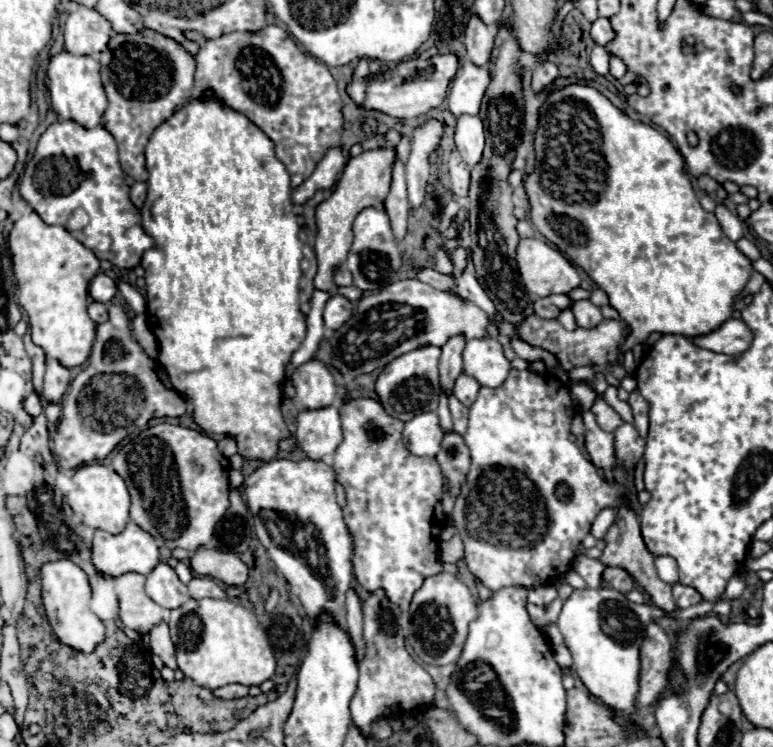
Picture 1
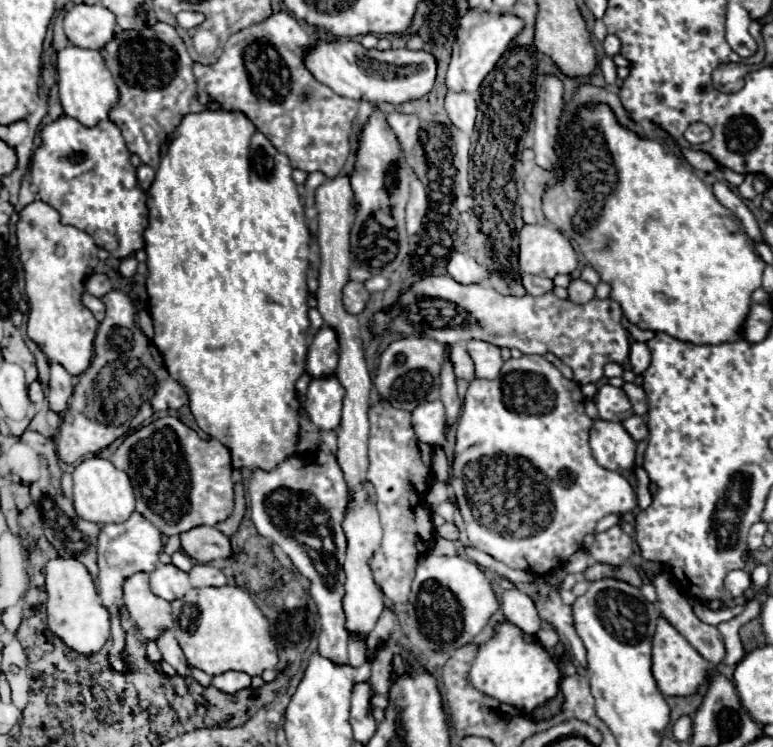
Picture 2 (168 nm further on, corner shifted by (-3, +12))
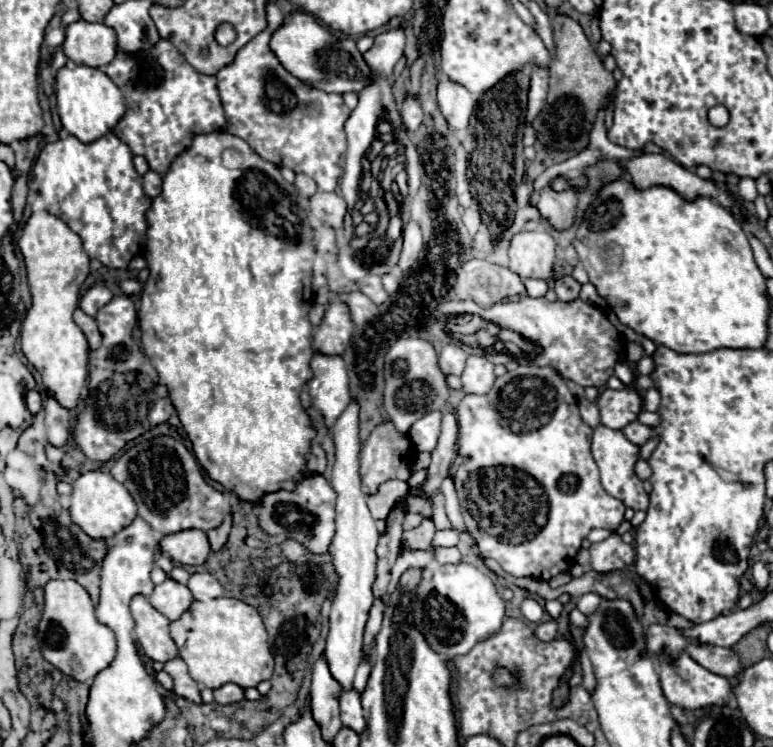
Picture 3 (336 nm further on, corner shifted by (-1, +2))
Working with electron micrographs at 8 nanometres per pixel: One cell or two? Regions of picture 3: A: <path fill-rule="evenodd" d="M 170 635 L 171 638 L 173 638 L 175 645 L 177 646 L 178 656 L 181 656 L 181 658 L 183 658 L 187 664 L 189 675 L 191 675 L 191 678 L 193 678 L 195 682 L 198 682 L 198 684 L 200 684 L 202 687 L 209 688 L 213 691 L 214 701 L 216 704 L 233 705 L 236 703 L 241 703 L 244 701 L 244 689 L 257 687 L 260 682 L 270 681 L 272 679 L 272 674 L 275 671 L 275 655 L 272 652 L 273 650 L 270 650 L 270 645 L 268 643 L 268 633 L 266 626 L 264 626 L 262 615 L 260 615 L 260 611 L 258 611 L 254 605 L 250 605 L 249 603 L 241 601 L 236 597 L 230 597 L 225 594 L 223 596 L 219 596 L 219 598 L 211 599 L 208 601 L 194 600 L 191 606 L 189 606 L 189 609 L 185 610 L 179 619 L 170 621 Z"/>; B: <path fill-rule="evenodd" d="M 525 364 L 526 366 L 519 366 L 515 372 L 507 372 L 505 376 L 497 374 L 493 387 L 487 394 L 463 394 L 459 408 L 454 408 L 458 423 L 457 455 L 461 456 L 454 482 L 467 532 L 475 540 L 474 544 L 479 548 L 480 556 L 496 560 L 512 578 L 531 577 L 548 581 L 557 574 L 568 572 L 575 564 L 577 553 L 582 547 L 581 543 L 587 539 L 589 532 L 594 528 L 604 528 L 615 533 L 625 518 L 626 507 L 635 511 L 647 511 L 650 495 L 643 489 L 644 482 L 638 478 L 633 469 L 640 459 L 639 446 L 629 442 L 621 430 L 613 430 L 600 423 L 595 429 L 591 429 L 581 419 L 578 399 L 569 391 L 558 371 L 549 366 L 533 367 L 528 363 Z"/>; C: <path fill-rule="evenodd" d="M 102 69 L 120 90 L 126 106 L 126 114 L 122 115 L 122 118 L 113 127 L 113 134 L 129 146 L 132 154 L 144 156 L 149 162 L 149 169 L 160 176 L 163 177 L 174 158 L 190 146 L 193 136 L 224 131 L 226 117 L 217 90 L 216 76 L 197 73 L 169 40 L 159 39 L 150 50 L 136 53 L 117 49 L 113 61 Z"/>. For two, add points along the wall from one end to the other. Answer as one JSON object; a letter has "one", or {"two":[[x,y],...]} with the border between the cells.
{"A":{"two":[[244,688],[236,683],[228,682],[212,690]]},"B":{"two":[[594,429],[590,442],[590,452],[599,472],[600,484],[625,507]]},"C":"one"}

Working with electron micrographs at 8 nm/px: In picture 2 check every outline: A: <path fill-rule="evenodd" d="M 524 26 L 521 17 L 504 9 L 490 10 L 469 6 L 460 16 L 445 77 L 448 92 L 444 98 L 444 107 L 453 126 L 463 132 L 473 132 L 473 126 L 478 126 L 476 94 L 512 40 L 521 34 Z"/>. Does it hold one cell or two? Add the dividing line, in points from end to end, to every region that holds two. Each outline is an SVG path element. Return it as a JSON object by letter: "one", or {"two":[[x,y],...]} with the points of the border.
{"A":{"two":[[448,91],[463,90],[475,94]]}}

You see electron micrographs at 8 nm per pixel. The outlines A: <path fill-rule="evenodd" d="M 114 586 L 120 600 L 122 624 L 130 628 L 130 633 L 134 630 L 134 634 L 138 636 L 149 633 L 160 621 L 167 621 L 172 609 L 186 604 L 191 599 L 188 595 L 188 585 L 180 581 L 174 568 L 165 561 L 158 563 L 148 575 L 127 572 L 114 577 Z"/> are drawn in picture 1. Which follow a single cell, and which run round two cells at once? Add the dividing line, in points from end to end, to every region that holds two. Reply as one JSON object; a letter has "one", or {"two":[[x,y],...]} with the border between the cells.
{"A":{"two":[[146,575],[144,580],[145,592],[169,612]]}}

